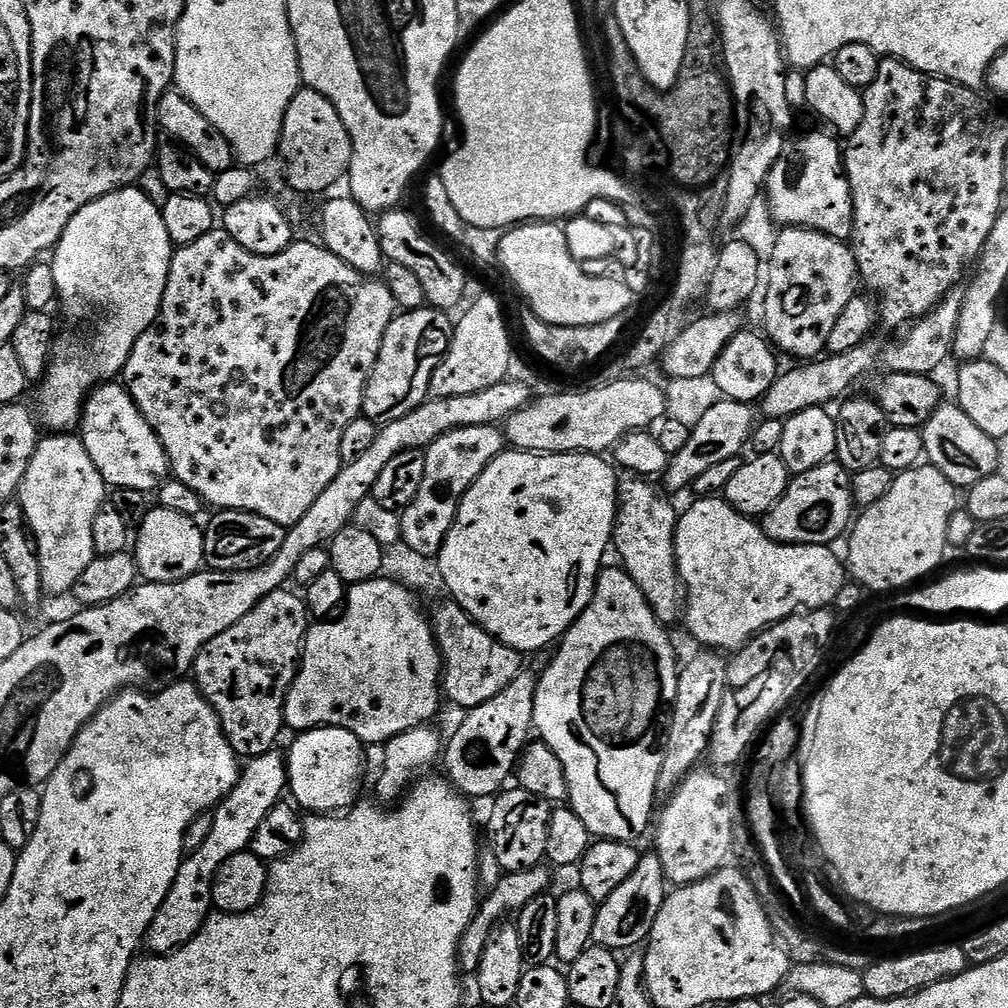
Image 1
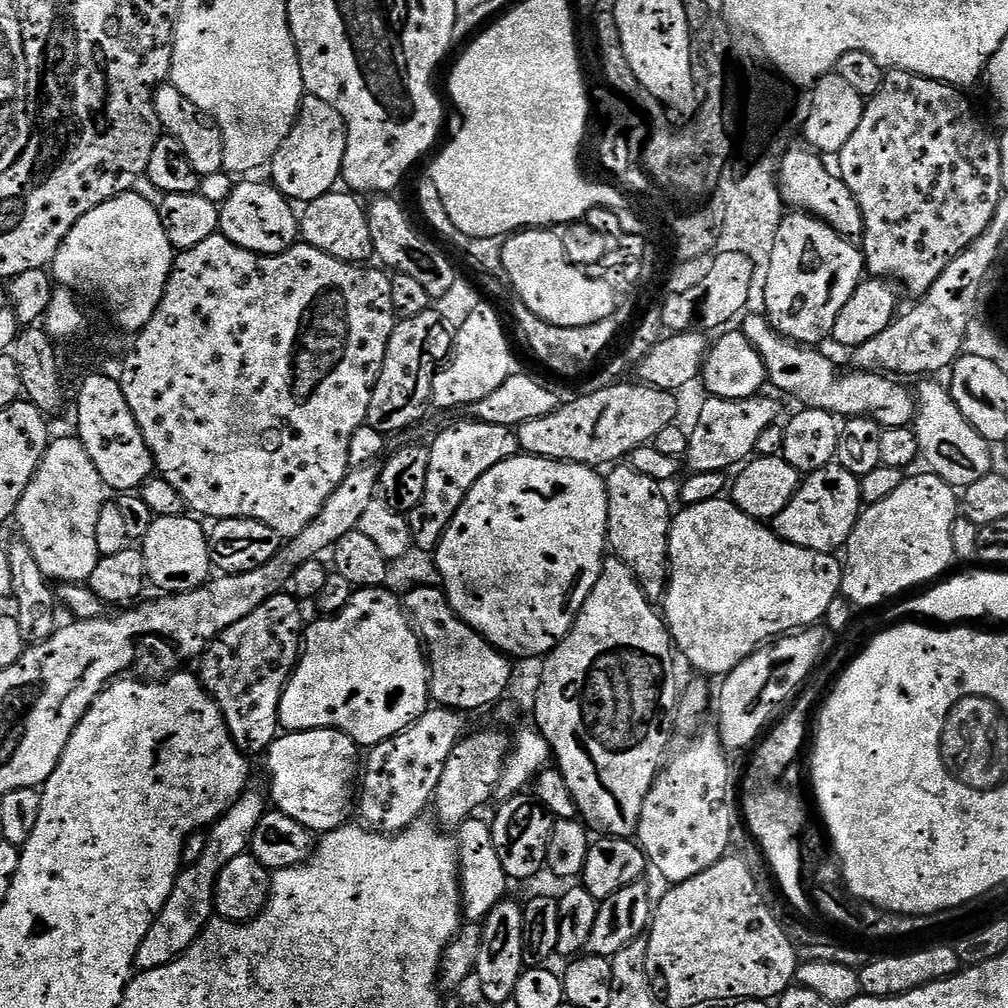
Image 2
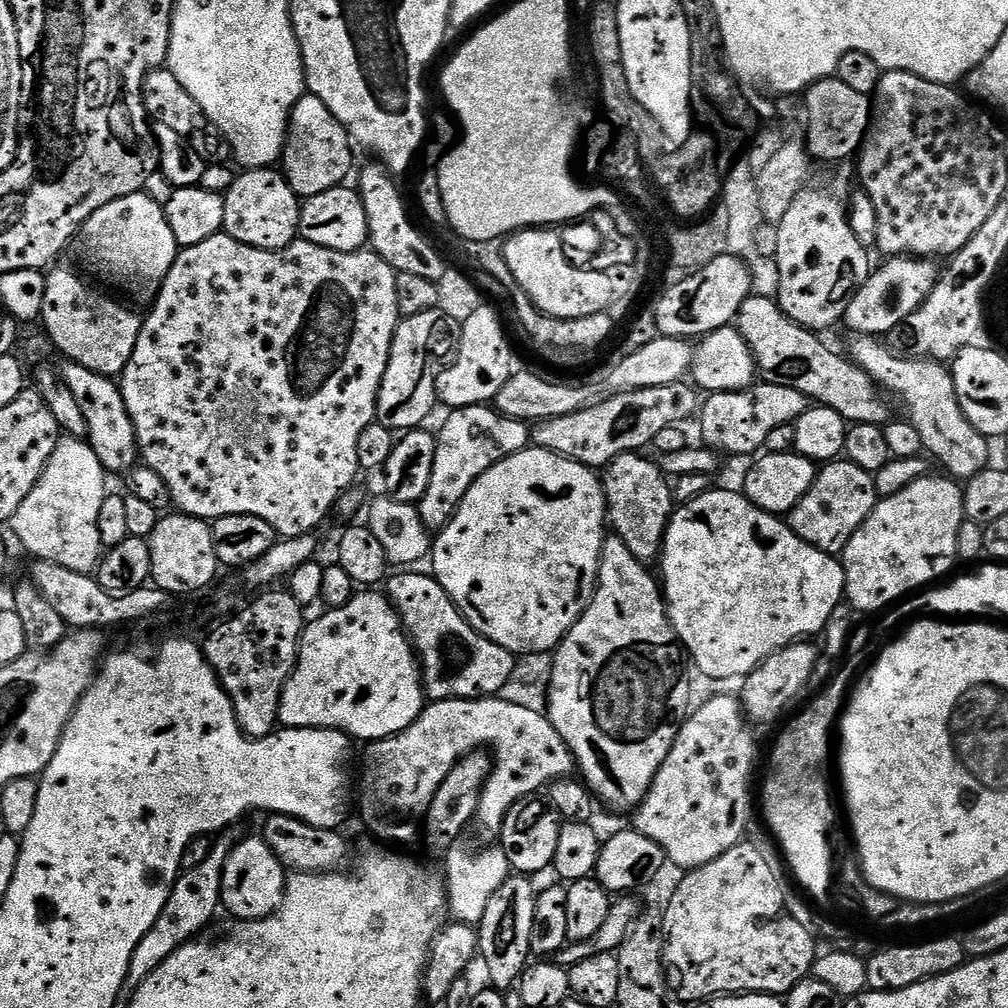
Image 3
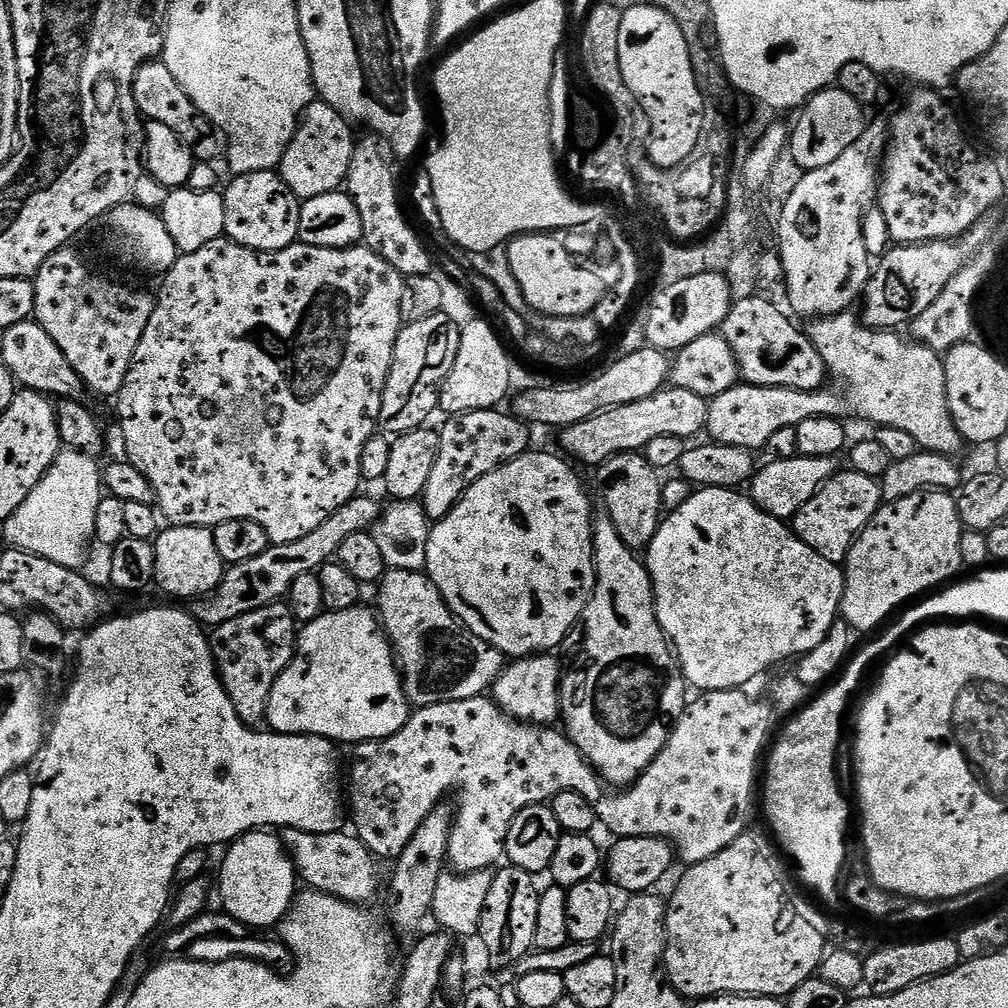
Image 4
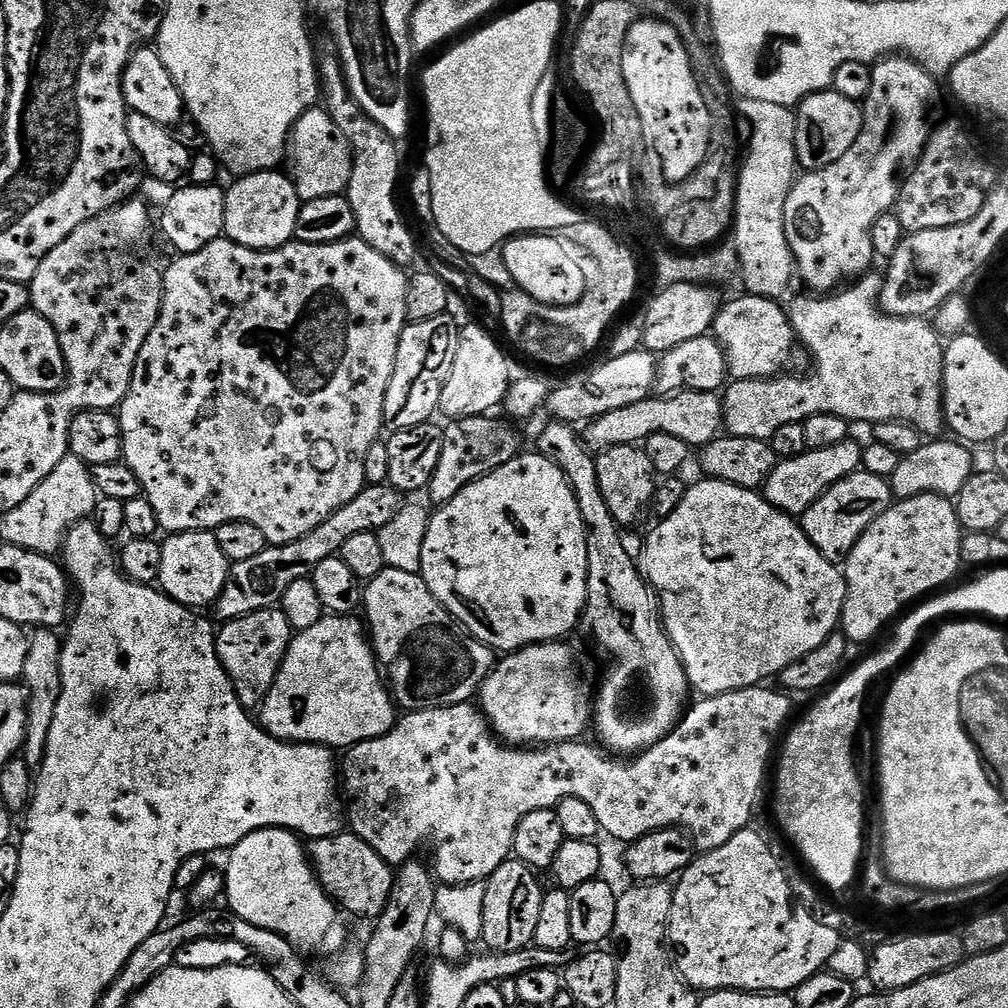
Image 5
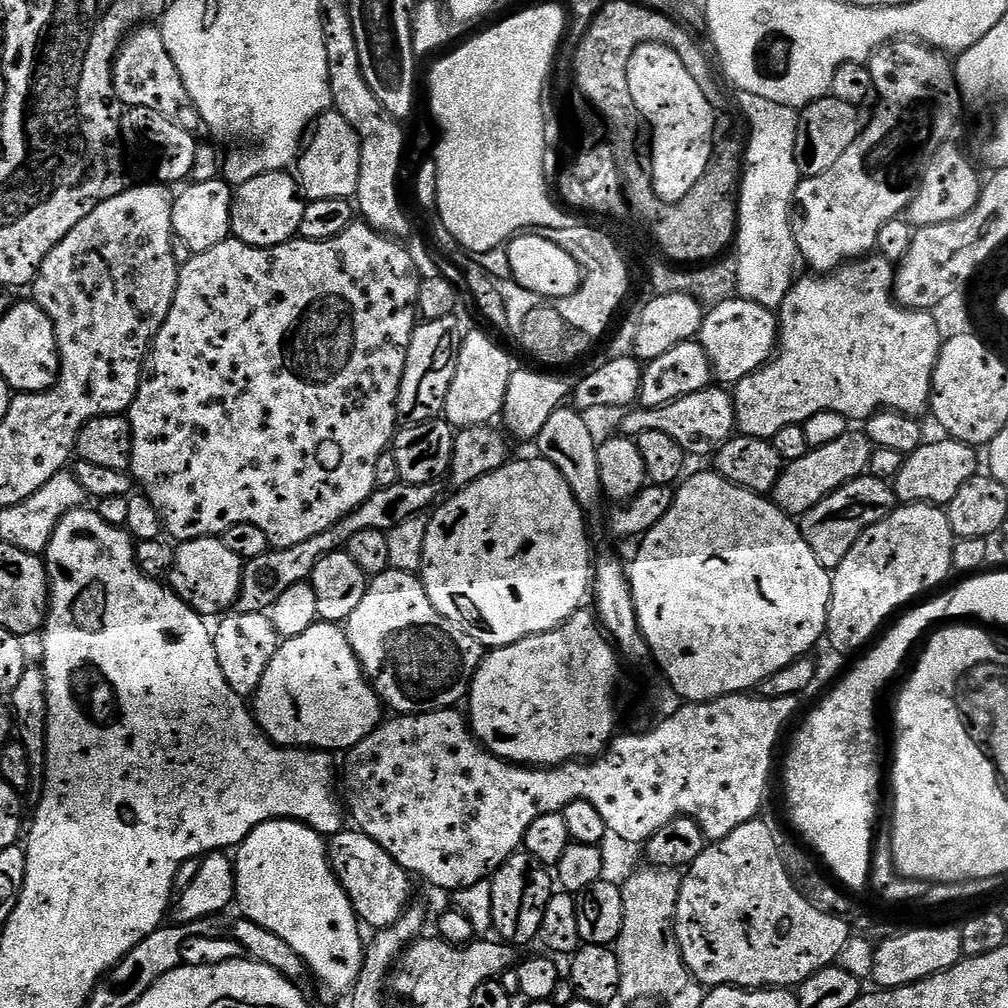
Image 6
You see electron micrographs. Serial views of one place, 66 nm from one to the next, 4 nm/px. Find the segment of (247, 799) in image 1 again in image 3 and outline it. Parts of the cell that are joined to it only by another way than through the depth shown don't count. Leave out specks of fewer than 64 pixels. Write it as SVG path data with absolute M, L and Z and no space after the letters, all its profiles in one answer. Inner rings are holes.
M228 834L221 835L213 843L210 854L206 854L206 862L202 862L202 866L189 872L181 871L180 875L176 877L176 884L173 886L171 894L168 895L166 906L162 906L162 914L158 914L158 922L154 922L154 926L146 934L146 938L142 938L142 942L138 942L138 946L130 958L130 970L124 979L125 993L136 992L138 986L142 986L145 978L154 974L154 970L158 970L158 966L162 966L162 962L166 962L166 958L170 958L170 954L174 954L182 945L195 941L199 937L196 935L215 918L216 911L218 913L221 911L222 874L233 847L234 840L231 840Z

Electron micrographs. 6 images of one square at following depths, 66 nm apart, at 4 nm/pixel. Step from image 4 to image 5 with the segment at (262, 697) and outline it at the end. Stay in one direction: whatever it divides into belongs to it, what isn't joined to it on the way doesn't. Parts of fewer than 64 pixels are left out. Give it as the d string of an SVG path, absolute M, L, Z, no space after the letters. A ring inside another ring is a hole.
M279 607L263 608L254 614L246 614L237 620L229 620L219 625L216 632L216 653L224 673L230 678L241 706L249 710L259 709L272 680L280 669L288 647L292 645L294 630L284 612Z

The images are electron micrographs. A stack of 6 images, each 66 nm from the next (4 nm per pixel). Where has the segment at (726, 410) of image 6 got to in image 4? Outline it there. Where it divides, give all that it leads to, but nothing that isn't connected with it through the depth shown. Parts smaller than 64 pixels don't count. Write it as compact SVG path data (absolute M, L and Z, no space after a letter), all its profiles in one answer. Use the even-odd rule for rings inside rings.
M665 386L660 391L655 392L650 398L642 398L642 402L630 402L626 406L614 406L604 412L599 412L590 418L586 418L582 422L572 424L569 428L563 429L559 436L561 446L569 452L567 455L573 461L581 460L584 464L599 466L612 456L617 456L623 452L640 452L650 442L650 438L658 438L662 434L691 438L691 436L698 435L699 432L703 433L707 427L708 400L705 397L694 394L690 390Z

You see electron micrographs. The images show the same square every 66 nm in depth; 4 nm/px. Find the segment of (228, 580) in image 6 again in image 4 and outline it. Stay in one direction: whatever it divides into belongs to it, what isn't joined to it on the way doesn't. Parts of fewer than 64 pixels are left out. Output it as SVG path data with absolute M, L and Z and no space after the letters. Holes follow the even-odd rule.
M168 526L157 535L156 546L156 579L164 592L172 596L181 596L185 602L205 596L220 584L226 565L214 546L214 534L211 528L198 526Z

